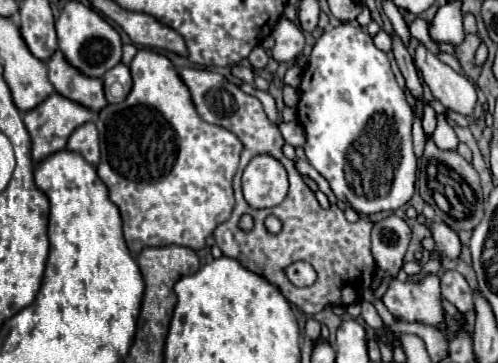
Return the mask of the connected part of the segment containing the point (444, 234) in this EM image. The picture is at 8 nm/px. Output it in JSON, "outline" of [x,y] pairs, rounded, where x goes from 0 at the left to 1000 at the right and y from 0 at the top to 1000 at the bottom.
{"outline":[[[871,609],[871,620],[867,620],[867,653],[876,664],[876,686],[892,708],[900,708],[900,713],[920,713],[924,708],[924,691],[928,691],[924,658],[920,658],[920,647],[896,614]]]}

